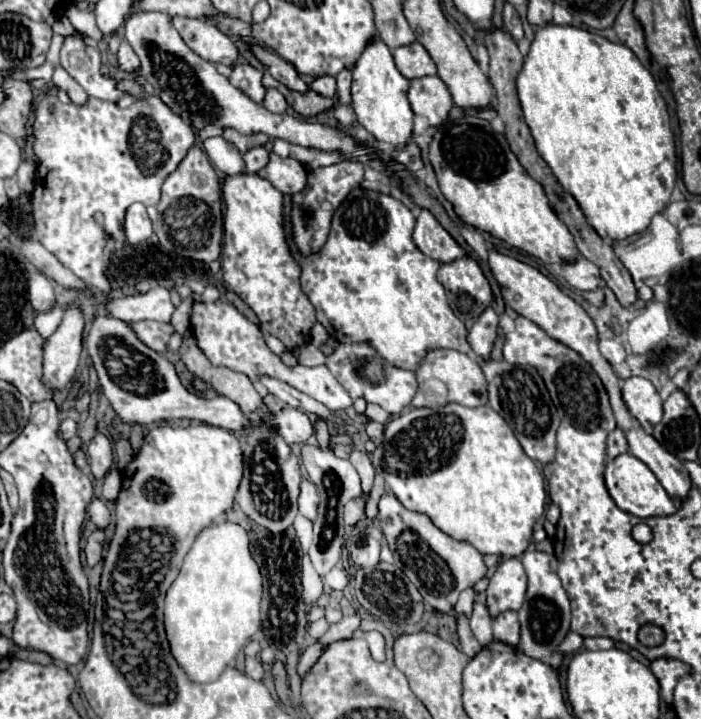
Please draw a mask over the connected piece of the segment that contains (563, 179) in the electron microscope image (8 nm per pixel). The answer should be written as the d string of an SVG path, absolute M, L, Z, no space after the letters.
M545 24L535 32L535 40L531 44L531 50L527 54L527 62L523 64L523 70L517 76L517 92L519 92L519 100L521 100L521 108L525 117L527 126L531 128L531 134L535 138L537 150L541 154L541 158L549 164L553 175L559 184L563 186L565 192L569 192L577 204L581 206L589 226L595 228L595 232L599 236L609 236L609 238L629 238L633 234L643 232L651 218L661 212L673 192L675 186L675 178L677 178L677 154L675 154L674 134L671 132L671 122L669 122L669 112L667 112L667 104L663 100L663 96L659 94L655 80L651 76L649 70L643 68L643 64L637 60L637 56L623 44L609 42L607 38L599 36L599 34L591 34L583 28L575 28L575 26L559 26L559 24Z

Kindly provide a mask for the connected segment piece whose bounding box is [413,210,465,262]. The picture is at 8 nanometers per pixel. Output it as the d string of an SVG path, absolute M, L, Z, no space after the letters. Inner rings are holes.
M421 210L415 224L413 240L425 256L437 262L453 262L465 256L461 246L443 230L443 226L435 220L429 210Z

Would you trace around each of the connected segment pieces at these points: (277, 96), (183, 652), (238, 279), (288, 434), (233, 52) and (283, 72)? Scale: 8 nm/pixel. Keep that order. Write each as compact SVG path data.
M269 88L267 90L267 96L263 100L263 106L273 112L273 114L283 114L287 110L287 102L283 98L283 94L277 90L277 88Z
M221 522L217 526L203 528L189 554L177 580L171 584L165 596L165 632L171 644L171 652L179 666L193 682L213 682L233 662L237 652L249 642L249 638L261 626L259 604L263 600L263 574L259 564L251 556L249 534L235 522Z
M243 172L223 180L223 282L261 320L261 330L277 336L287 348L305 344L315 324L315 310L299 286L299 266L291 258L283 234L283 194L259 174Z
M283 408L263 420L271 428L275 428L289 444L303 444L315 434L315 426L311 418L295 408Z
M173 18L173 26L181 34L183 42L199 54L203 60L213 64L233 66L239 58L237 46L217 26L197 18Z
M249 42L249 46L251 46L253 54L259 58L259 62L269 66L269 72L271 72L271 76L273 76L275 80L279 80L281 84L285 84L289 90L295 90L295 92L301 92L301 94L305 94L305 92L309 90L309 86L307 86L307 84L301 80L301 76L297 74L295 66L291 66L287 60L279 58L277 54L273 54L273 52L257 46L257 44L251 44L251 42Z

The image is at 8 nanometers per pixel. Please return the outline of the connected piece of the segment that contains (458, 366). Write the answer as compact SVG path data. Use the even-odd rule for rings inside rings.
M439 348L439 350L429 350L425 354L425 358L419 362L417 370L417 394L411 400L411 406L415 408L437 408L437 406L445 406L449 402L457 402L463 406L483 406L487 404L487 380L485 374L481 370L481 366L477 364L477 360L469 354L457 352L457 350L447 350L447 348Z

